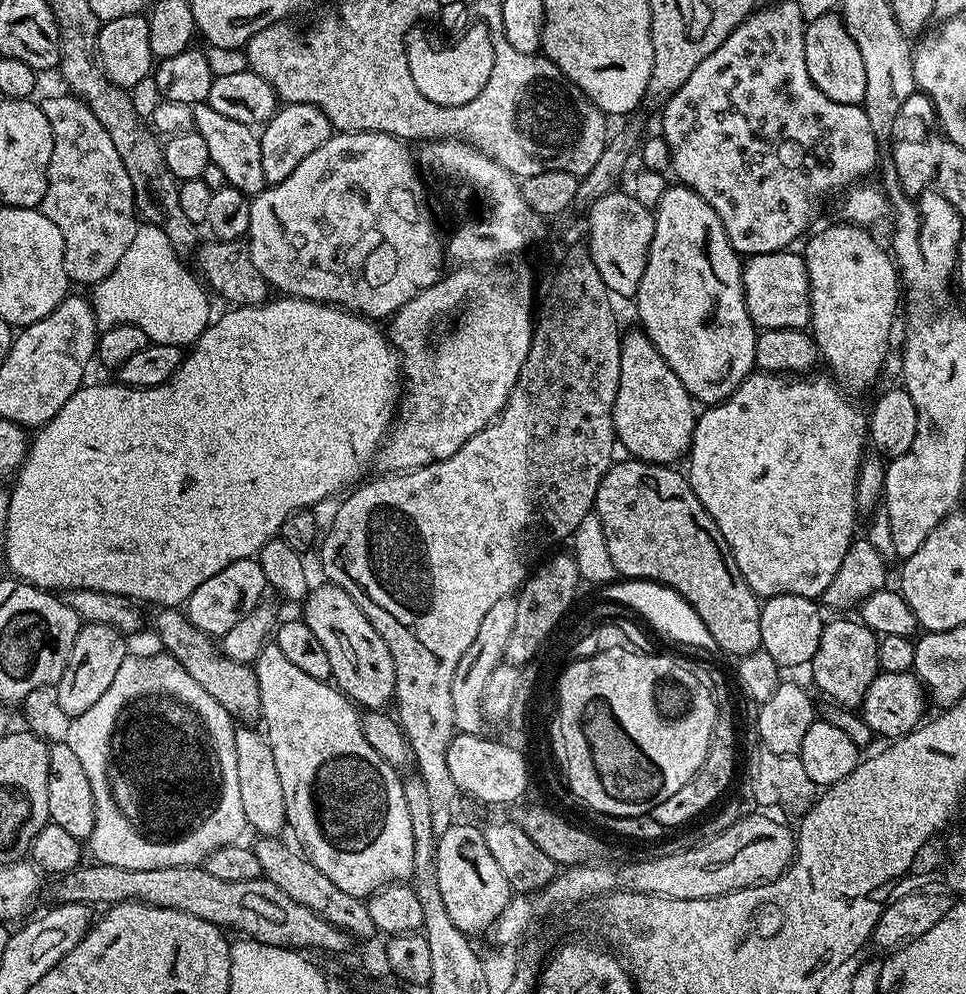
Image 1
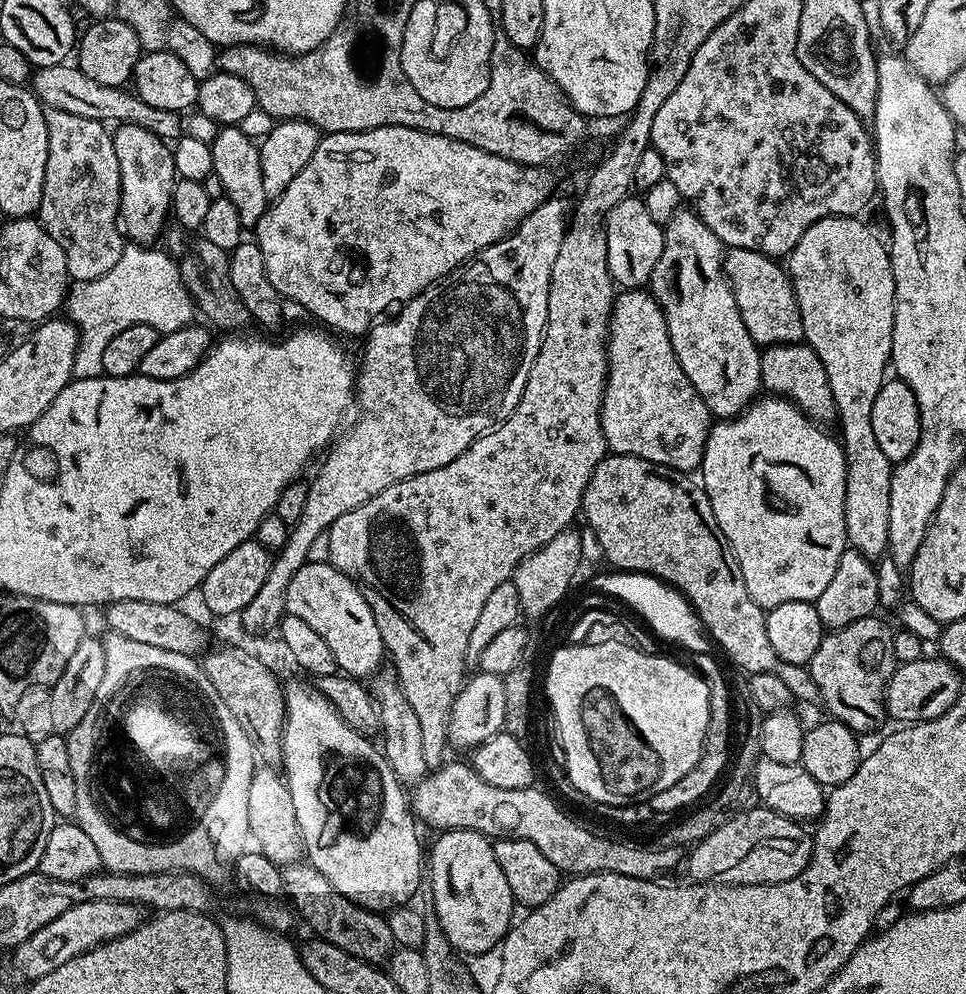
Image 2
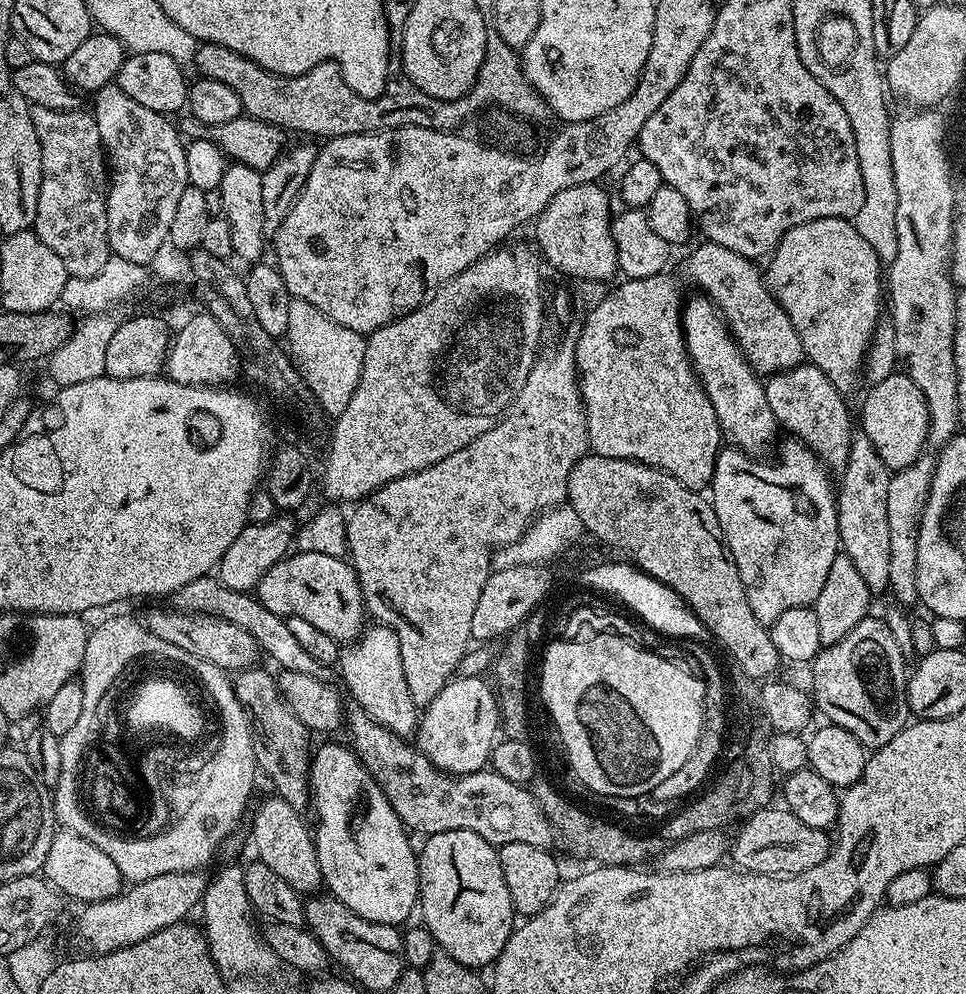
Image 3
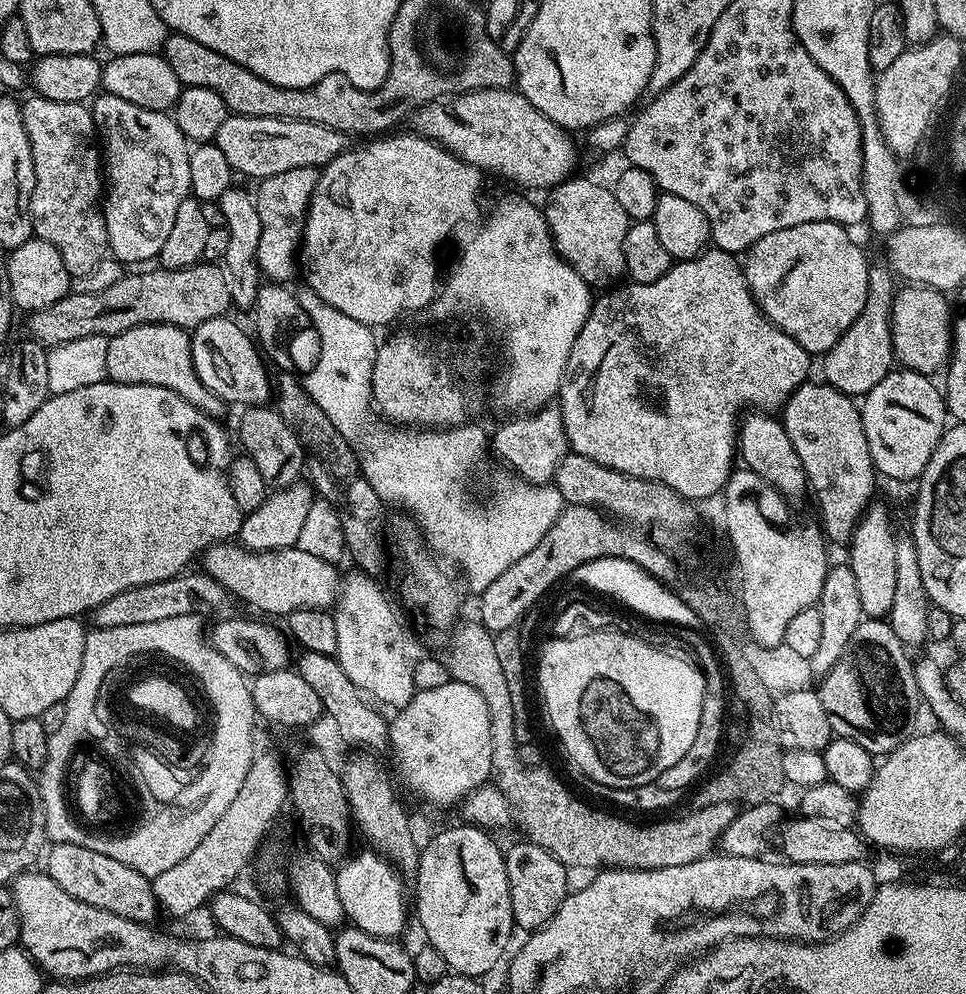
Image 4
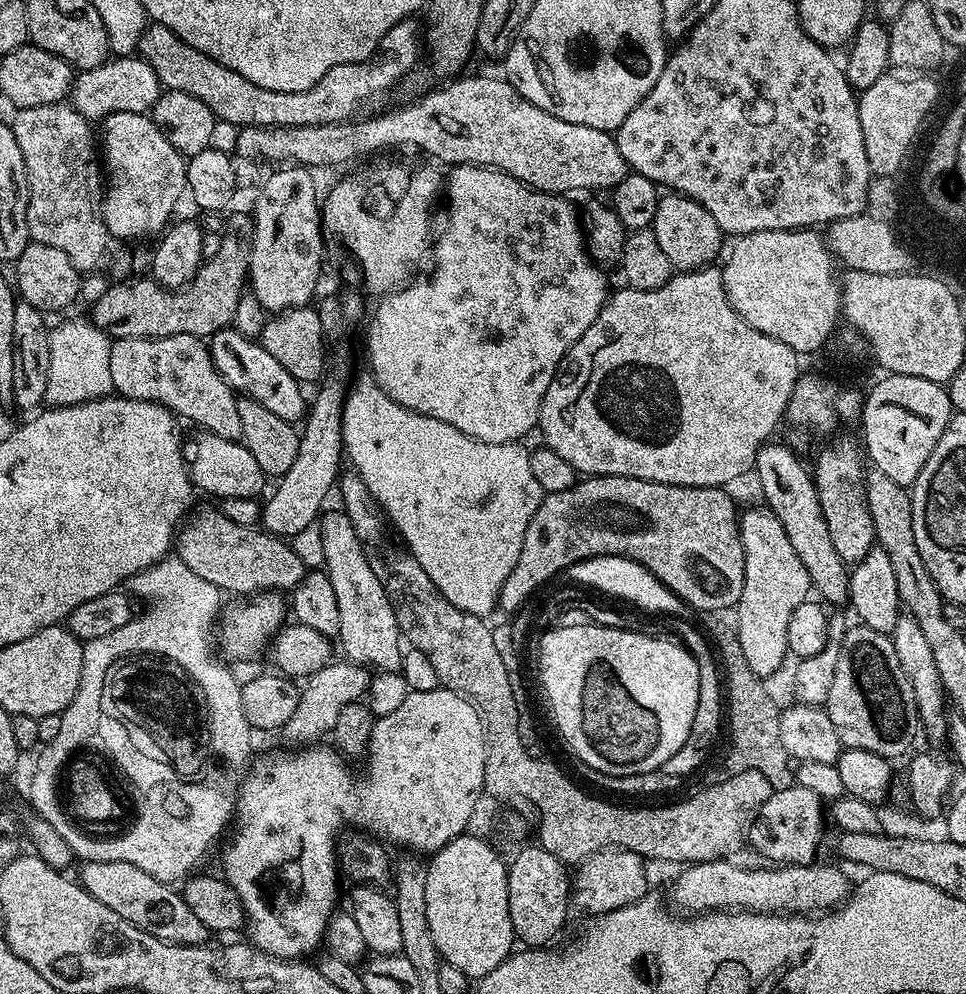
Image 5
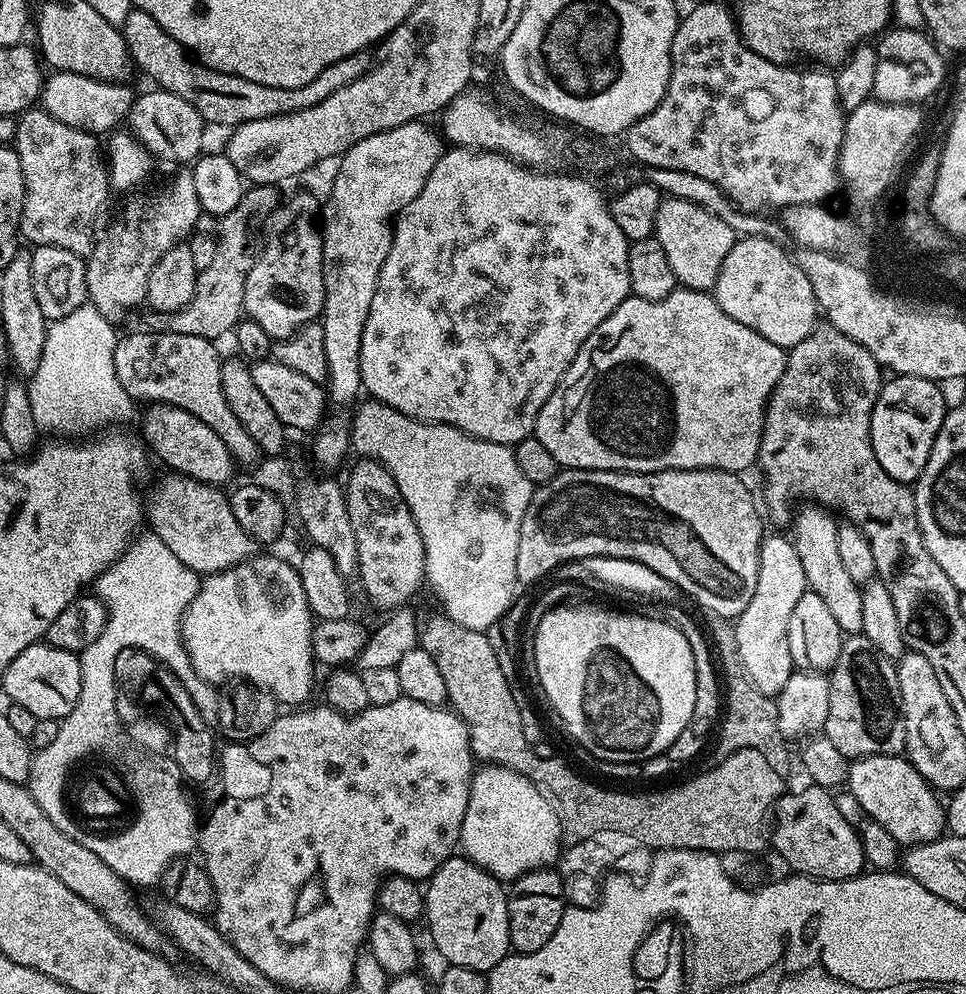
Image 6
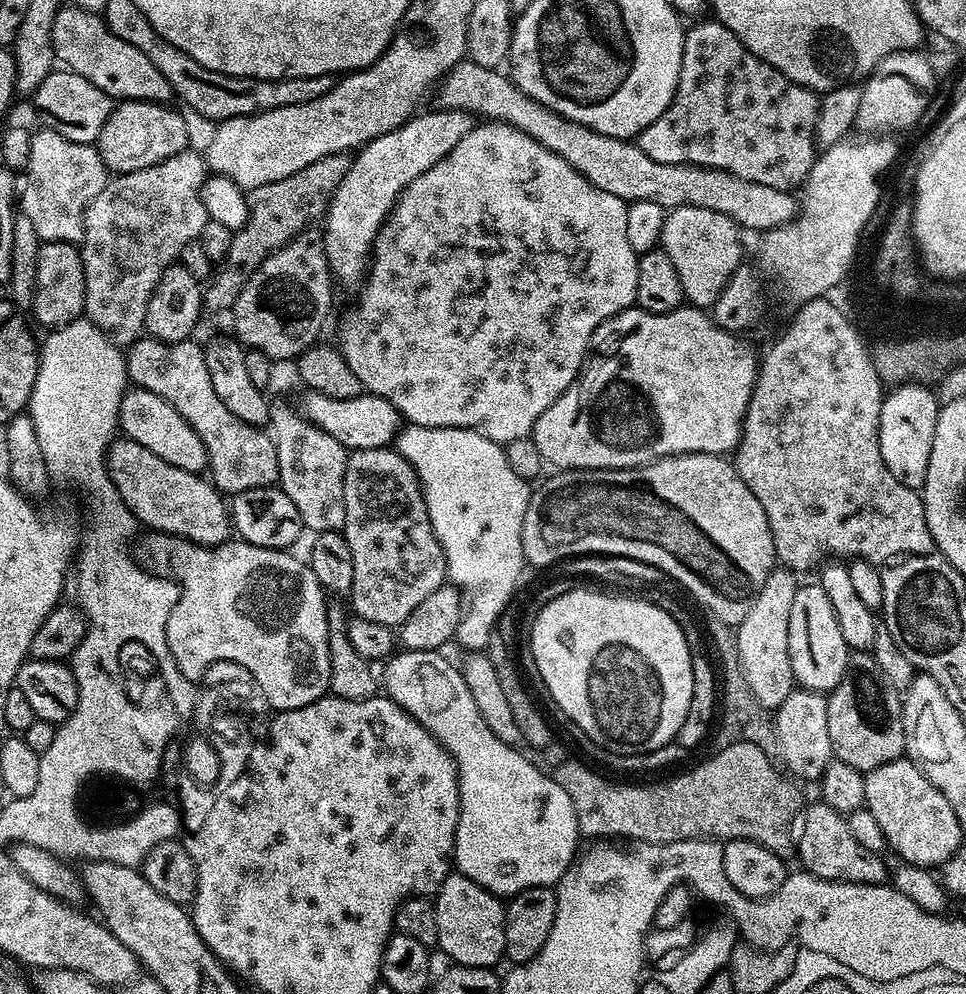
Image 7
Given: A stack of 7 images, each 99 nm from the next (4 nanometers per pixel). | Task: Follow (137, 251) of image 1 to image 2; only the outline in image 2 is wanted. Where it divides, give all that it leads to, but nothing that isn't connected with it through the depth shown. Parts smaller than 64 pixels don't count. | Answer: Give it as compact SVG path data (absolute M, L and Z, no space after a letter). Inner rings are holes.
M129 243L122 250L122 258L118 258L118 263L106 270L102 278L78 280L69 287L66 316L80 335L72 375L77 380L85 380L103 373L102 353L114 334L135 324L150 326L157 334L182 330L193 323L194 305L180 277L179 263L167 251Z

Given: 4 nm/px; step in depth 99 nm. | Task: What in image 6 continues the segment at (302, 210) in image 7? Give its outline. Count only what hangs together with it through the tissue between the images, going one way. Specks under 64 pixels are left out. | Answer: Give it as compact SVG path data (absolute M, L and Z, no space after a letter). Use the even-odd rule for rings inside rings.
M257 184L245 191L244 197L230 210L230 214L219 217L219 231L216 236L218 250L214 253L212 265L207 270L202 270L196 277L196 289L194 298L180 312L154 312L145 311L143 327L150 332L177 332L178 334L194 334L198 338L219 341L219 336L224 336L233 331L244 316L244 283L250 274L250 270L256 265L258 255L258 236L256 231L267 225L272 212L282 203L282 196L279 196L277 189L270 184Z

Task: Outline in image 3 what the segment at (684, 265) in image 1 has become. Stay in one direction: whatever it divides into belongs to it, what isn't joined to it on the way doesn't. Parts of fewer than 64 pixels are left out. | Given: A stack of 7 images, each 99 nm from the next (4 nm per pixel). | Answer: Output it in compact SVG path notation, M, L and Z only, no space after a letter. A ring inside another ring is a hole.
M696 294L689 304L687 301L683 305L682 323L688 357L692 359L704 393L710 398L710 406L714 406L714 414L718 414L721 437L731 447L739 448L745 456L763 457L768 444L777 443L778 433L774 410L770 410L770 402L766 402L764 380L748 365L747 358L736 345L727 320L707 296Z

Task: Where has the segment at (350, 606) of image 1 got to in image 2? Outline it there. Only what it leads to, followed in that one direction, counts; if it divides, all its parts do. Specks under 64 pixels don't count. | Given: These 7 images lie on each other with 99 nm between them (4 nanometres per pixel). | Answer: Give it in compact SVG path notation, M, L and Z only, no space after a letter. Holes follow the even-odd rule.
M330 562L304 564L302 570L290 578L290 586L286 586L285 613L307 622L325 640L326 646L334 650L337 669L353 678L371 677L386 660L381 621L376 620L371 607L373 605L359 583Z

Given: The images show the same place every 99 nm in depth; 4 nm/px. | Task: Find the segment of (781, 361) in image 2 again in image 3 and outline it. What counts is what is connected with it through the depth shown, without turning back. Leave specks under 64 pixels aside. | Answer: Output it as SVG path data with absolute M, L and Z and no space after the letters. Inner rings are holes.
M802 362L785 372L776 372L773 376L764 380L766 390L766 402L770 402L770 410L774 410L774 418L781 429L788 431L789 437L801 440L810 451L818 457L821 464L833 473L843 472L846 462L850 458L850 442L854 435L854 412L848 409L845 393L839 392L834 382L818 370L818 366Z

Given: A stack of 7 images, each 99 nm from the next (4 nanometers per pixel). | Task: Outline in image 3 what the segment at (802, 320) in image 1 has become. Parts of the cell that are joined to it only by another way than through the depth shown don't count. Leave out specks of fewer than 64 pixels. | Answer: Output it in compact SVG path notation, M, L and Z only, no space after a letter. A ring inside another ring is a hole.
M700 242L689 254L684 272L700 287L697 289L720 309L720 315L727 320L748 365L761 377L767 378L798 366L805 359L805 354L802 342L798 342L794 322L790 322L786 310L782 310L782 306L772 297L761 269L759 272L756 267L748 257L734 254L734 250L726 250L726 246Z

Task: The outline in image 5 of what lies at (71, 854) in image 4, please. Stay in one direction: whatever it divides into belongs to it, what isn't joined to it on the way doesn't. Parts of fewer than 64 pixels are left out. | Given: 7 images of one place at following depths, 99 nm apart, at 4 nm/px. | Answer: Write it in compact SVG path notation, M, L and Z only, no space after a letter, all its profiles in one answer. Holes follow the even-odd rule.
M91 860L85 861L80 867L78 880L81 887L144 933L178 945L200 945L209 941L208 928L195 917L194 912L186 905L183 895L177 889L172 890L164 880L151 878L150 874L146 874L138 866L126 862Z

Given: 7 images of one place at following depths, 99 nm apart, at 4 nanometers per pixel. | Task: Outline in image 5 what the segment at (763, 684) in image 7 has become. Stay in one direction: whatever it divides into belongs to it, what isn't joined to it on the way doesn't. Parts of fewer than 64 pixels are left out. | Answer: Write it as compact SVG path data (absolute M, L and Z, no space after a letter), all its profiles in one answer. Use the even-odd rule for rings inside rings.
M767 507L748 508L739 513L740 518L740 537L742 538L742 550L744 551L744 565L746 566L746 582L742 586L742 598L740 603L734 609L734 619L736 629L738 630L738 642L742 646L742 654L746 654L746 662L750 666L750 670L754 670L754 674L761 678L769 678L784 664L784 659L789 659L788 651L788 631L790 630L790 617L793 616L794 610L798 610L798 606L806 603L810 596L812 583L806 574L806 566L802 566L802 562L798 558L798 554L794 554L794 546L790 546L790 538L786 538L786 530L782 530L782 522L778 522L778 518Z

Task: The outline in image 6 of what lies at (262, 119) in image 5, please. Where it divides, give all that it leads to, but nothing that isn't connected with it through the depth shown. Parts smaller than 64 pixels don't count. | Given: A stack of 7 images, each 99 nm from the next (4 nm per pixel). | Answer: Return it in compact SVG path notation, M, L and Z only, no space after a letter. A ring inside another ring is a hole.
M132 8L128 11L122 31L124 45L128 47L133 65L139 71L141 68L156 83L153 85L157 89L178 94L178 98L190 102L190 106L194 106L194 110L198 110L198 114L202 114L202 118L207 123L235 126L313 108L318 106L318 102L330 98L334 90L342 90L342 86L367 74L374 63L373 57L368 57L369 53L362 51L326 66L326 70L322 70L318 78L306 82L306 86L301 88L262 86L262 82L250 82L234 74L207 68L205 64L189 55L177 40L170 38L170 34L166 34L166 30L162 30L162 26L158 26L158 22L154 22L154 18L150 18L150 14L146 14L141 8Z

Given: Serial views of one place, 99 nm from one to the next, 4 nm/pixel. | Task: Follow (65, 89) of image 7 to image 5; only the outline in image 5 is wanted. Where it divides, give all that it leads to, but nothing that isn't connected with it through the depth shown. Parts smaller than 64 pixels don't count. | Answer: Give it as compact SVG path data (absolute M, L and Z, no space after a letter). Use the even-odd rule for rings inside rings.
M136 54L117 56L104 64L77 71L72 82L70 103L90 122L102 122L108 115L119 112L151 113L161 91L162 85L154 66Z

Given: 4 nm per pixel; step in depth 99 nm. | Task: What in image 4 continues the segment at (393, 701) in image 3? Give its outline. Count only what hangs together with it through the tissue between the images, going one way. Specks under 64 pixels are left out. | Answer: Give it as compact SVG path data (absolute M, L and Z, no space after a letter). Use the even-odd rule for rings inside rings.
M352 570L349 576L343 577L334 605L338 630L335 657L361 693L367 694L377 705L385 704L380 705L385 709L399 710L405 708L418 691L412 677L413 661L408 660L404 624L392 609L387 594L376 584L379 583L373 577L359 570Z

